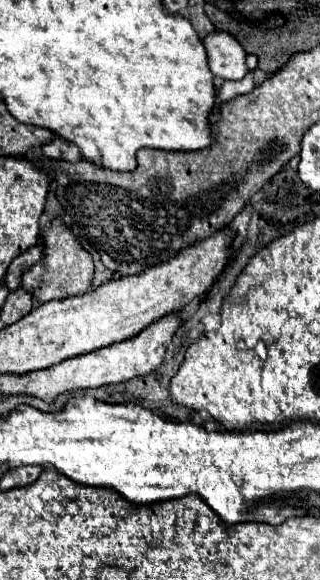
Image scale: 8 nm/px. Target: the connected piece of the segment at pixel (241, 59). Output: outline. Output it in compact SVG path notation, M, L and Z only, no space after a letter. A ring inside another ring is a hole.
M215 29L203 37L203 45L209 57L211 73L215 77L235 81L245 77L245 51L231 33Z

